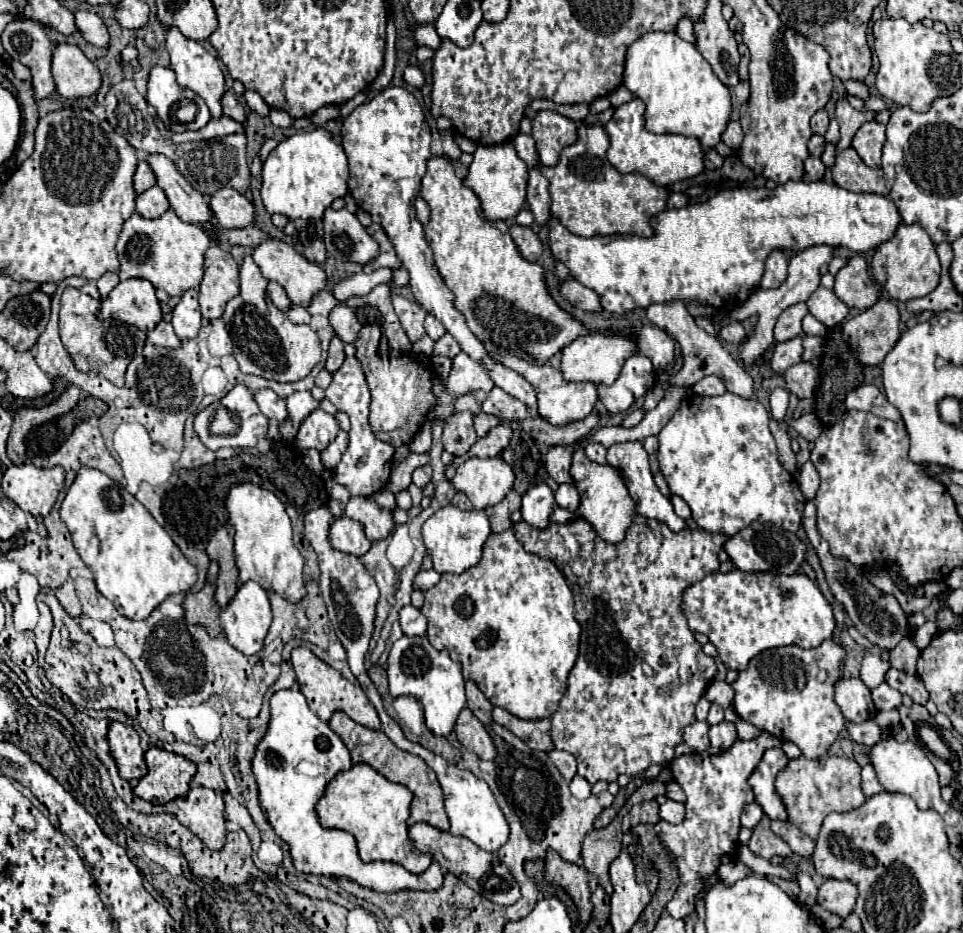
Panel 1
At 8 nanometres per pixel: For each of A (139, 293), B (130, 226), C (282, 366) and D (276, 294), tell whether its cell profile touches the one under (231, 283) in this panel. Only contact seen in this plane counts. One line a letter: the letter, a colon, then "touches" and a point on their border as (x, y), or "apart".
A: apart
B: touches (204, 265)
C: touches (237, 295)
D: apart

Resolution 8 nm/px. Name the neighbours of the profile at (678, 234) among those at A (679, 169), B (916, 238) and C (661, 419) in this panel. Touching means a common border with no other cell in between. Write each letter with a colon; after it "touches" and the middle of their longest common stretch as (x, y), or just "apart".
A: apart
B: touches (890, 238)
C: touches (666, 301)

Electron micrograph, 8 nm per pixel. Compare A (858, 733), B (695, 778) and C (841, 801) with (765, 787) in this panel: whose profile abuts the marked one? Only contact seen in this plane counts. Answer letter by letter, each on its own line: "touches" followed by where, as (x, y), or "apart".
A: apart
B: touches (755, 768)
C: touches (779, 794)

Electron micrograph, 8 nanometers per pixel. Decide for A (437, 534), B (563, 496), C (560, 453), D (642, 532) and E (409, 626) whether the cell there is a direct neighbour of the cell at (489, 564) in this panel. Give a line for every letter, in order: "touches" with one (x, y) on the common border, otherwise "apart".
A: touches (472, 566)
B: apart
C: apart
D: touches (575, 661)
E: touches (426, 620)

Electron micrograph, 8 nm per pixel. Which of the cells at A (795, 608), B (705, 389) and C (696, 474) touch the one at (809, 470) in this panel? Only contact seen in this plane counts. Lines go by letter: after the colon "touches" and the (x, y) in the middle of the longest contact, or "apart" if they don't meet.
A: apart
B: apart
C: touches (798, 490)

